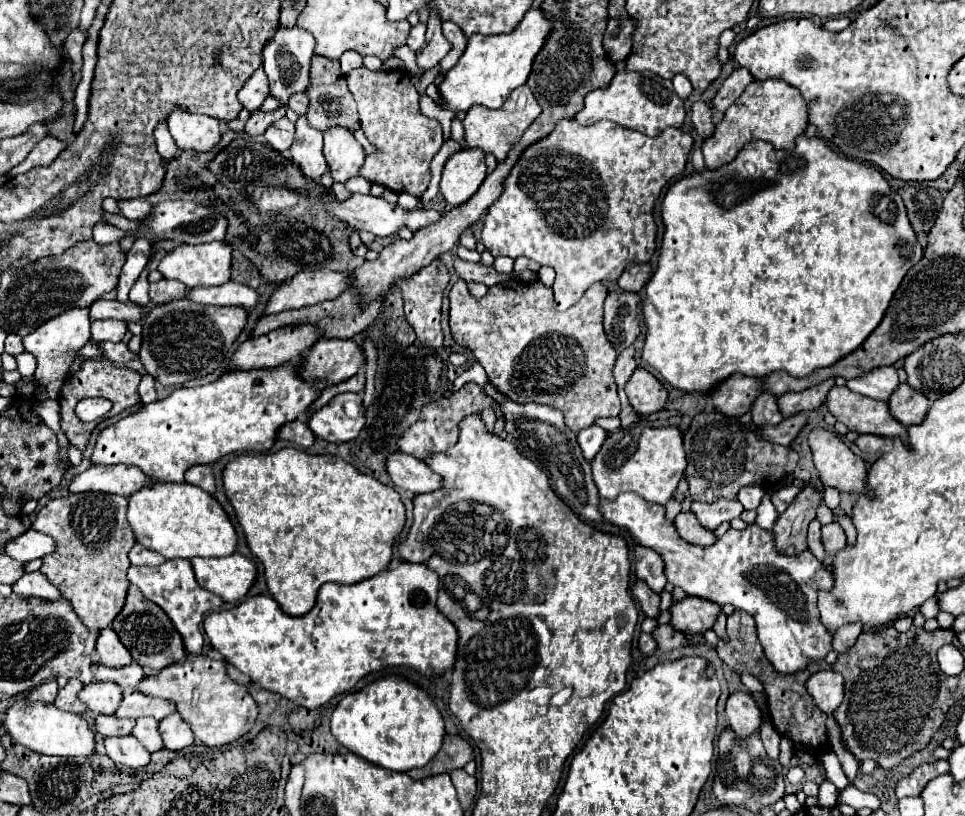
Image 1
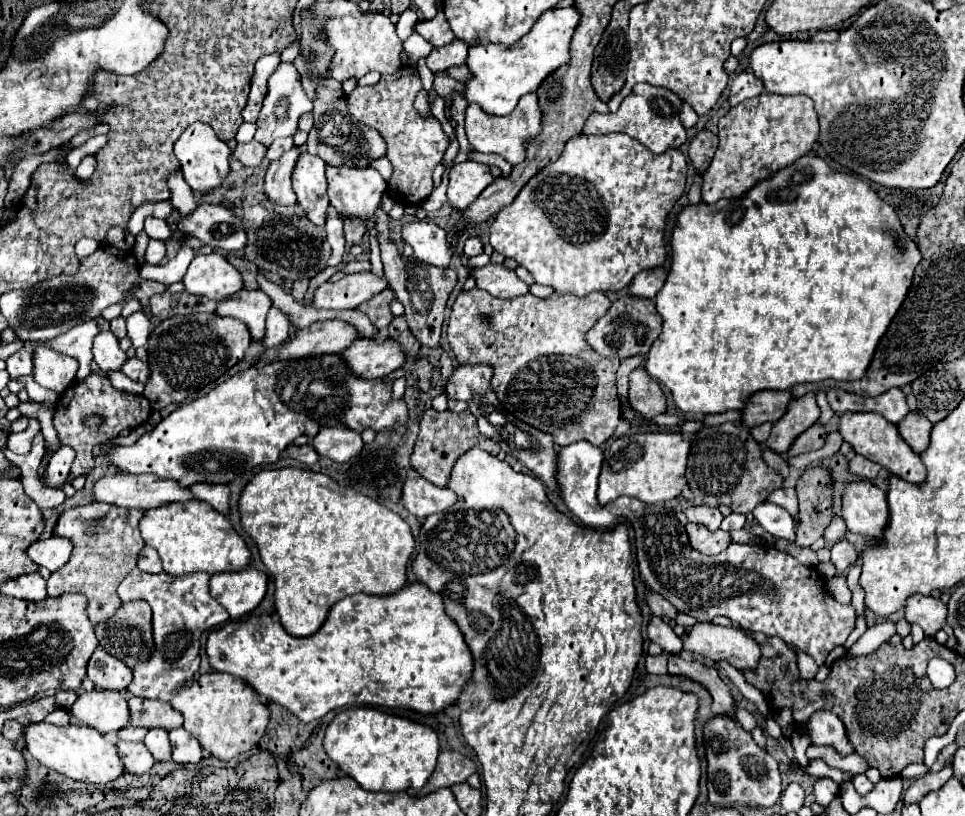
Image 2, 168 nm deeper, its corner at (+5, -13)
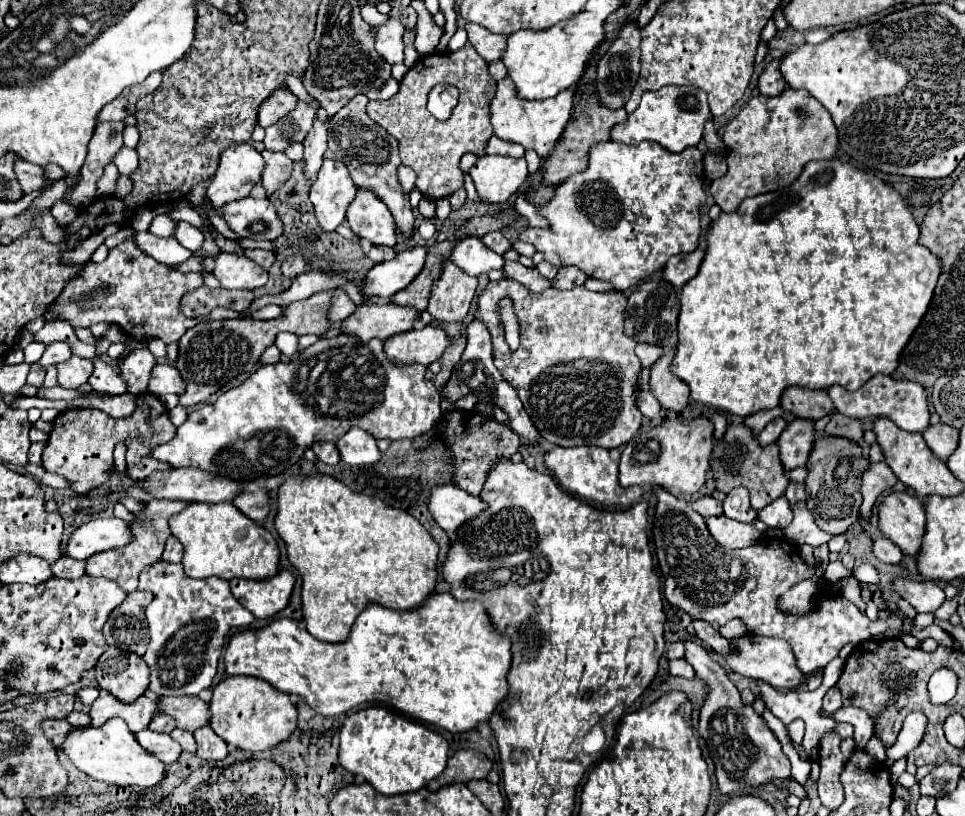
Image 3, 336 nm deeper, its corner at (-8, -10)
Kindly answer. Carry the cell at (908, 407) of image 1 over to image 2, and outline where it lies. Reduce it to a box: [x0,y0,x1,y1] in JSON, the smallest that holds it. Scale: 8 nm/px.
[896,411,932,453]

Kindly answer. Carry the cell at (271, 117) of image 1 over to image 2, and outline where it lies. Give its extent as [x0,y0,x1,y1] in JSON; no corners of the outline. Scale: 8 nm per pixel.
[234,141,266,167]

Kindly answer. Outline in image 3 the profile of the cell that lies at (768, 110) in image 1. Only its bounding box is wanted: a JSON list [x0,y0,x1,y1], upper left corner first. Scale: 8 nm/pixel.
[709,88,839,212]

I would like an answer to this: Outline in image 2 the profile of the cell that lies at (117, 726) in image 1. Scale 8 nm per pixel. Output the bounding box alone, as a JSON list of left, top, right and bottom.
[116,725,148,741]

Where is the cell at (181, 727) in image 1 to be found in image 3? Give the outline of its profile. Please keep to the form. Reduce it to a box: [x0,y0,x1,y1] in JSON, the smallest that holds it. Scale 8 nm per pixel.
[195,726,229,760]

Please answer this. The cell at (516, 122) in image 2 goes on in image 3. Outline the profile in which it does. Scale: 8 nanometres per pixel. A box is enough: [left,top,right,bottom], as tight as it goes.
[491,78,575,158]

